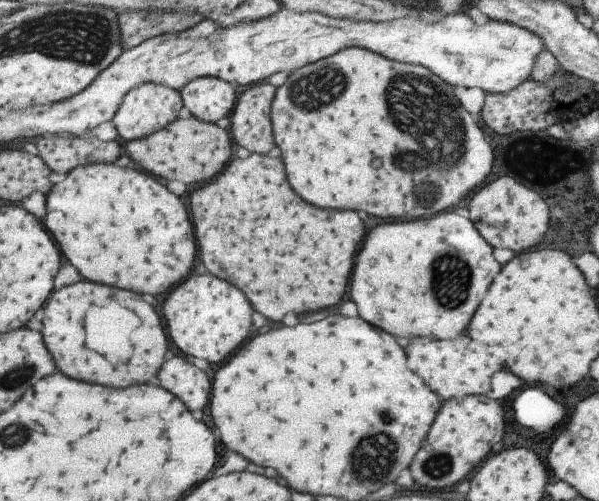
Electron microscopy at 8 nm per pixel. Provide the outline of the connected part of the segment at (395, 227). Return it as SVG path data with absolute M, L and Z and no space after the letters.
M457 210L443 211L429 219L375 227L358 257L351 298L359 305L361 317L397 337L453 339L465 331L491 281L501 273L501 269L503 267L493 255L493 247L477 231L475 221L459 215Z

